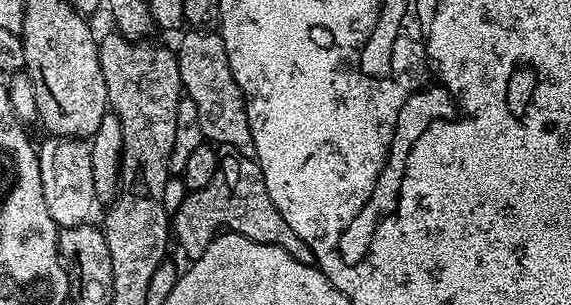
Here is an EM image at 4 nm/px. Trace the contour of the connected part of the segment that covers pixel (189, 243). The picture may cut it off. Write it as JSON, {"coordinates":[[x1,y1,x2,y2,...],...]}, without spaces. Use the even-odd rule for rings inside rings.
{"coordinates":[[240,155,225,156,218,160,215,179,211,179,211,183,207,183,207,187,194,189,185,195,189,197,182,199,177,213,175,209,175,216,171,221,171,233,176,244,177,241,181,244,182,251,189,256,189,259,196,259,203,255,203,251,207,251,207,247,213,242,214,237,222,231,228,231,243,235,255,243,267,243,275,247,283,247,283,251,287,251,295,259,299,259,299,263,316,265,315,251,311,251,311,247,307,247,307,243,303,243,303,239,299,239,299,235,295,235,295,231,291,231,287,219,283,219,283,215,279,215,279,207,275,207,275,203,271,203,271,195,267,195,267,183,263,179,263,171,257,166,256,160,253,157]]}

